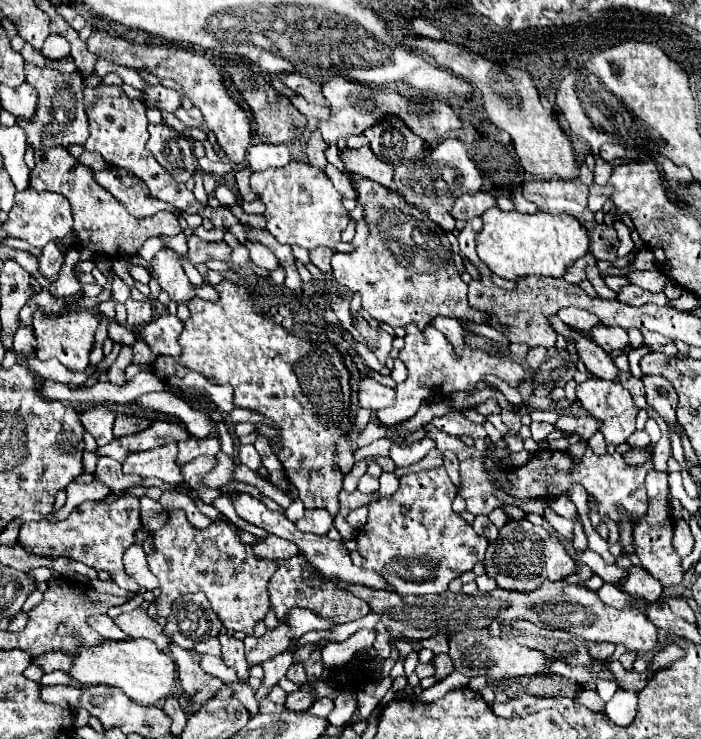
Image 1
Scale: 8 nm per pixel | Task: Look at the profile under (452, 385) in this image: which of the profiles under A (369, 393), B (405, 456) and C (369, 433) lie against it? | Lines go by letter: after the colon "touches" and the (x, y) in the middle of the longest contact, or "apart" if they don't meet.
A: touches (387, 406)
B: apart
C: touches (382, 423)

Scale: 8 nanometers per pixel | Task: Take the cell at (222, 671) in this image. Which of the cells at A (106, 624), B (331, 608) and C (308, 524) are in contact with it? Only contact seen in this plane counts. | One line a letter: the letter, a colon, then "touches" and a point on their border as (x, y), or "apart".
A: apart
B: apart
C: apart

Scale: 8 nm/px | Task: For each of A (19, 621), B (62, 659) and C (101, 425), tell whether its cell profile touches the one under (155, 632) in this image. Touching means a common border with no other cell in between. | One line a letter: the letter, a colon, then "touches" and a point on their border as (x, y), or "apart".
A: apart
B: apart
C: apart

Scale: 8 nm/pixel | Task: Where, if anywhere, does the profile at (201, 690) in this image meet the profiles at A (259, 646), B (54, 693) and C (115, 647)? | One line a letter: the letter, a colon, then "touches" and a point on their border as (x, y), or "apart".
A: apart
B: apart
C: touches (176, 673)

